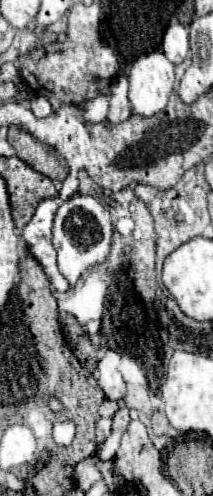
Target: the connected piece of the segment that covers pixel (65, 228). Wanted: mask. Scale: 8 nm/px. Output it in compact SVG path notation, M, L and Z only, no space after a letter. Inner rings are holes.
M74 195L68 201L62 201L56 219L54 219L54 247L58 251L58 269L68 279L70 287L76 285L80 275L92 267L106 261L110 253L112 223L108 211L88 195Z

